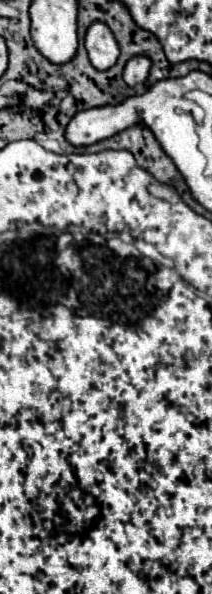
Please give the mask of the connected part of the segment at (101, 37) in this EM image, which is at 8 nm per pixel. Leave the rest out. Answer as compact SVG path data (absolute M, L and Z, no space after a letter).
M95 22L89 26L87 36L85 36L85 48L89 52L91 64L101 72L109 70L119 58L117 40L113 32L107 28L107 24Z

